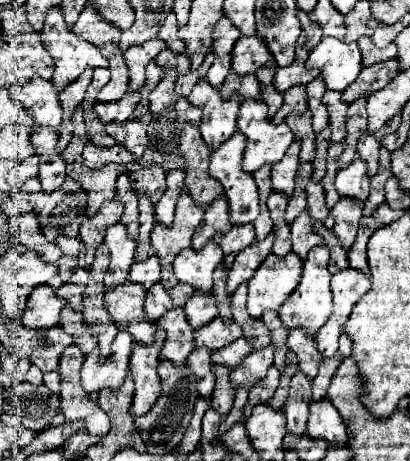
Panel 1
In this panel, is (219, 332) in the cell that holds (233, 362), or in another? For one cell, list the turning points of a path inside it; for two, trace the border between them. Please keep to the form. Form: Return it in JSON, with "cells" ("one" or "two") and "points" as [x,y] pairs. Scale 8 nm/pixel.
{"cells":"two","points":[[211,352],[219,351],[220,349],[223,349],[225,346],[230,345],[230,343],[234,343],[234,341],[237,341],[240,337],[243,337]]}

